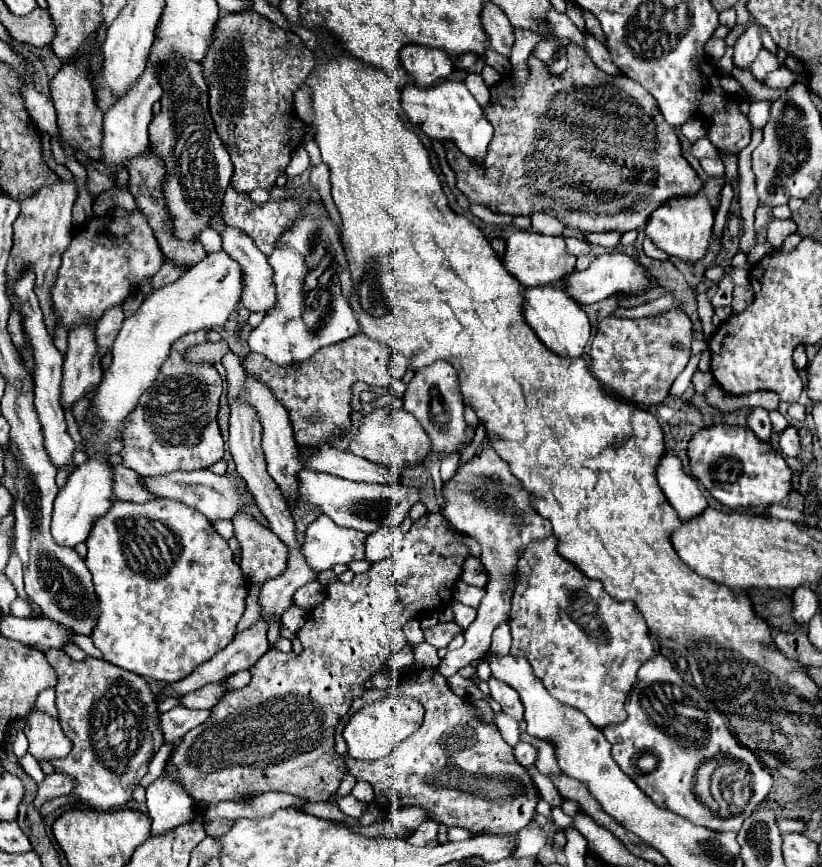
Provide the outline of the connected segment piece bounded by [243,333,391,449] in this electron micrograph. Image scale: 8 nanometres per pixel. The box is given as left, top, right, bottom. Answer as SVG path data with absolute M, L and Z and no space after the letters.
M357 333L347 341L319 349L309 361L303 361L301 365L281 367L273 365L273 361L257 353L249 353L243 359L243 367L249 371L249 375L267 385L277 401L287 409L295 441L299 447L305 449L305 445L317 445L317 441L333 441L349 431L351 385L357 381L373 387L391 385L391 377L387 371L389 357L391 349L385 347L385 343L377 343L363 333Z

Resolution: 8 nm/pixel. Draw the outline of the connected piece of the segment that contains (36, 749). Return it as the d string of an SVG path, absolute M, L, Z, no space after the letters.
M33 711L25 725L25 735L29 739L29 753L37 761L53 761L67 757L71 751L71 741L65 737L57 719L47 713Z

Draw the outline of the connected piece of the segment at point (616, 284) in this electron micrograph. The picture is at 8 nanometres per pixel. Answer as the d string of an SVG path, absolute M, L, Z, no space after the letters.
M599 255L585 271L573 271L565 277L565 291L581 305L603 301L611 295L643 295L649 291L647 269L629 255Z

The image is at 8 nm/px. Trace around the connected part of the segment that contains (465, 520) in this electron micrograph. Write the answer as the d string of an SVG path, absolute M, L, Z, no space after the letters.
M489 441L479 457L473 457L469 463L457 469L455 477L443 487L443 497L445 497L445 517L459 533L477 539L477 543L483 549L481 561L491 575L491 581L485 589L487 593L477 609L477 617L469 625L469 629L465 629L463 647L449 651L439 663L437 670L445 678L449 678L461 668L470 665L472 661L481 659L481 655L485 655L485 651L491 645L493 629L501 621L509 619L517 561L525 551L527 543L551 537L551 523L533 511L531 495L511 475L507 463L493 451Z

